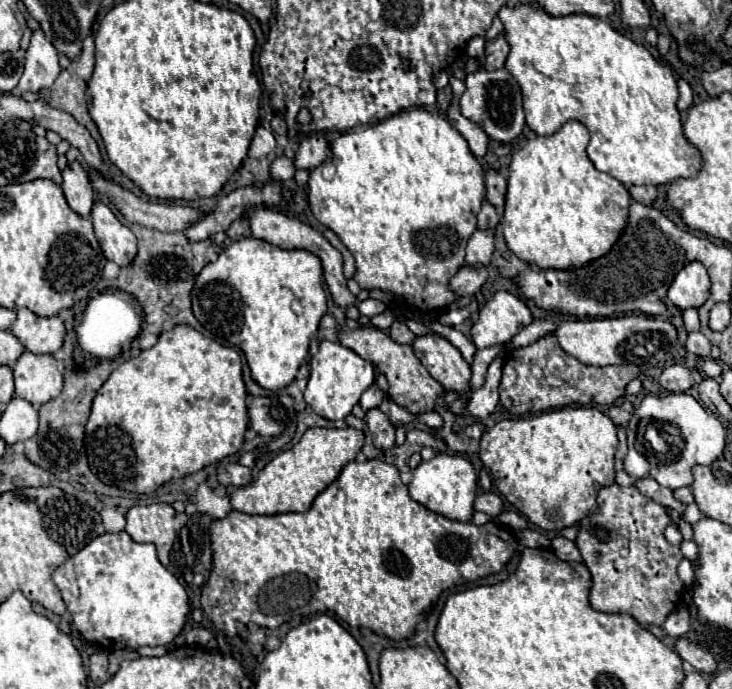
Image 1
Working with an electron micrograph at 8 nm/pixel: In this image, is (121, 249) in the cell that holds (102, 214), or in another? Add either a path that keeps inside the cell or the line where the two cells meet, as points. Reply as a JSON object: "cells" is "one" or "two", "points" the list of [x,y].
{"cells":"one","points":[[96,220],[105,227],[121,240]]}

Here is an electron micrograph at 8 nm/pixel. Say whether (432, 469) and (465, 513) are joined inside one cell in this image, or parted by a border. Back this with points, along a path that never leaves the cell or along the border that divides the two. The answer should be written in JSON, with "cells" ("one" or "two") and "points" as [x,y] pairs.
{"cells":"one","points":[[451,495],[451,510]]}

